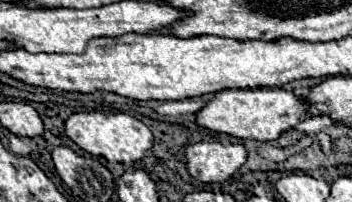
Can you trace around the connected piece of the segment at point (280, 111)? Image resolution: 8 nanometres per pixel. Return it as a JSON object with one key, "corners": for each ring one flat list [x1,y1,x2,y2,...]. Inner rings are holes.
{"corners":[[257,88,257,90,221,90,195,114,195,122,201,128,223,132,241,140,275,140,285,130,307,118,309,108,293,92,281,88]]}

